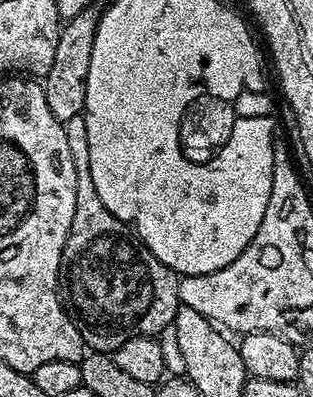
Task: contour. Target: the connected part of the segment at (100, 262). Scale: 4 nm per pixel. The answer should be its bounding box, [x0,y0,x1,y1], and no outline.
[58,149,180,354]

